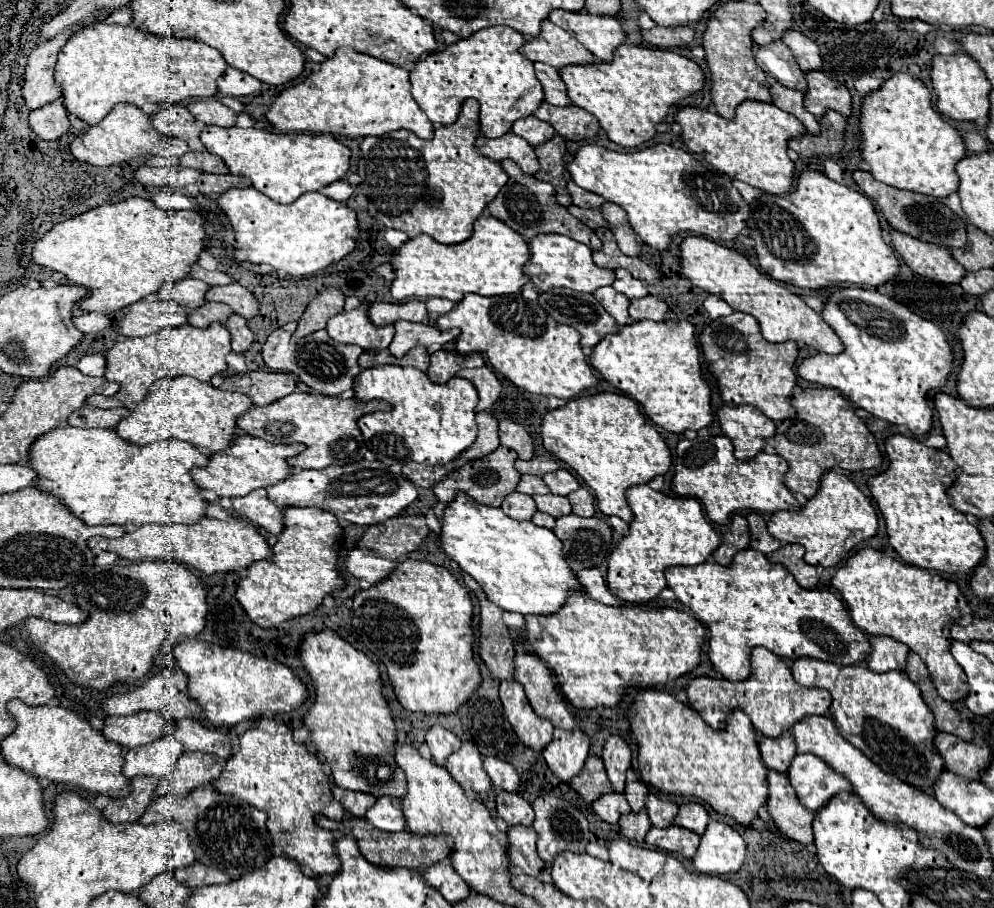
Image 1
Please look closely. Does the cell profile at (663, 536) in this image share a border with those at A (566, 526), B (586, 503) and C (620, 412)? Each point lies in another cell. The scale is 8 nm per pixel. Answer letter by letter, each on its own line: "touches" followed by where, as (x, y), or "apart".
A: touches (609, 555)
B: apart
C: touches (626, 498)

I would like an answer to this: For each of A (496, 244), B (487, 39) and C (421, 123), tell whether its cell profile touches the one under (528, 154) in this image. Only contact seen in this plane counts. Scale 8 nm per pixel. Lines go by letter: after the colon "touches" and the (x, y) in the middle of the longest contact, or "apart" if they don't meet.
A: apart
B: touches (496, 137)
C: apart

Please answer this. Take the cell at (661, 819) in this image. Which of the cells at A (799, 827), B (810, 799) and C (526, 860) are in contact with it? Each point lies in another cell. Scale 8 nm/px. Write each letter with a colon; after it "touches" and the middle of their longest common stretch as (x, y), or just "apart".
A: apart
B: apart
C: apart

